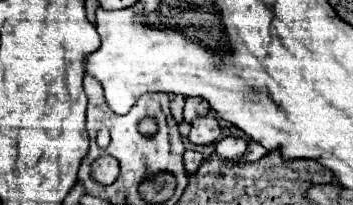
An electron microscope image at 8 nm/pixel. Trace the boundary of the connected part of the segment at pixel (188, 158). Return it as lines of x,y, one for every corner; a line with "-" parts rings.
185,152
185,168
187,168
187,172
189,174
193,174
199,166
201,166
201,162
203,162
203,154
199,154
199,152

